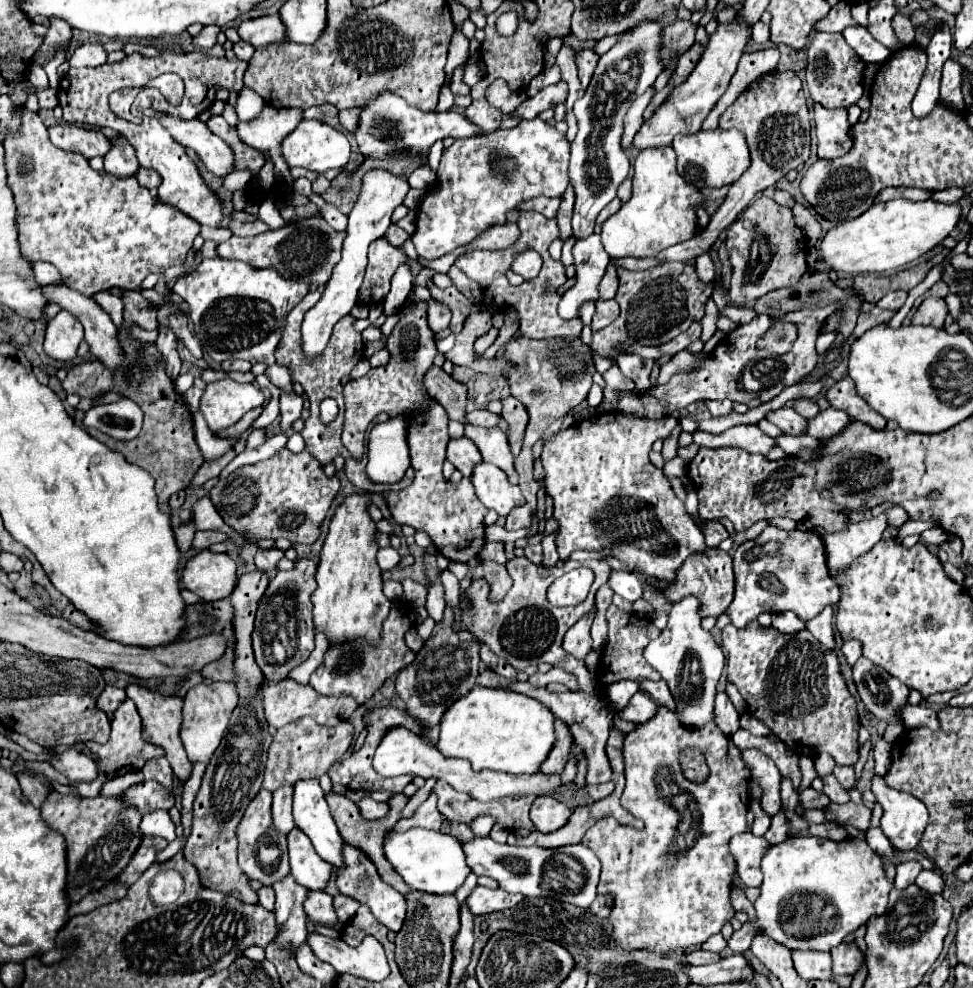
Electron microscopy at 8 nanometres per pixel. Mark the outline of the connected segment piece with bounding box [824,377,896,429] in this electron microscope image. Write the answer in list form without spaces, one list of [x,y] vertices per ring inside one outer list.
[[[842,377],[832,387],[828,387],[824,397],[828,399],[828,403],[832,407],[846,411],[854,421],[862,421],[876,429],[886,429],[886,427],[896,429],[894,421],[884,419],[880,413],[870,409],[870,405],[866,405],[866,401],[862,401],[862,397],[858,397],[858,393],[854,389],[854,381],[850,381],[850,377]]]

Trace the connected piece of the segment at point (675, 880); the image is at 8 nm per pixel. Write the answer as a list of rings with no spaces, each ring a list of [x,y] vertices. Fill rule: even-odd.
[[[658,707],[652,719],[638,723],[626,733],[622,757],[626,777],[622,807],[636,819],[642,819],[646,827],[636,831],[633,827],[620,825],[613,817],[606,817],[597,821],[582,839],[602,863],[598,895],[610,895],[614,899],[608,915],[612,939],[622,949],[646,949],[654,953],[700,947],[710,935],[720,933],[722,925],[736,913],[730,903],[730,885],[734,881],[736,863],[730,857],[728,841],[732,835],[750,829],[746,823],[750,771],[740,759],[740,749],[716,725],[706,725],[702,733],[690,733],[678,725],[678,719],[666,707]],[[688,747],[700,749],[706,757],[710,775],[702,783],[688,781],[682,773],[680,755]]]

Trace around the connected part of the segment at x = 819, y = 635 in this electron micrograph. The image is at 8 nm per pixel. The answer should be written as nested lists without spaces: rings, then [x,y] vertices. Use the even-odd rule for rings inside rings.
[[[828,605],[818,617],[814,617],[814,619],[808,621],[808,631],[810,631],[818,641],[822,641],[822,645],[826,645],[828,649],[834,649],[834,647],[836,647],[832,621],[834,621],[834,607],[830,607],[830,605]]]

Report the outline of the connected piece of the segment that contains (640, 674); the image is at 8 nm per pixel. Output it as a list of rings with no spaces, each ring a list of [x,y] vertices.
[[[610,605],[606,611],[606,621],[608,621],[608,643],[606,643],[606,651],[602,651],[602,661],[598,667],[598,671],[600,671],[598,683],[606,685],[606,683],[614,683],[618,679],[658,681],[660,679],[658,671],[652,665],[648,665],[646,659],[642,657],[642,649],[660,633],[660,629],[652,623],[652,619],[634,617],[632,613],[620,611],[616,605]]]

